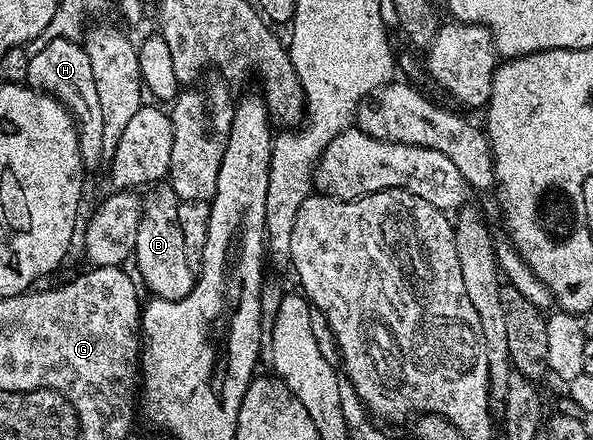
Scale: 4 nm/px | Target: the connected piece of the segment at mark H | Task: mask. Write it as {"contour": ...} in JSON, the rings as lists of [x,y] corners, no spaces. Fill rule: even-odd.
{"contour":[[[57,38],[49,42],[36,56],[30,57],[26,83],[39,91],[45,91],[47,95],[53,95],[66,106],[76,125],[76,137],[80,141],[80,157],[83,168],[103,166],[104,112],[100,109],[100,97],[96,94],[96,76],[92,73],[92,61],[88,61],[85,46],[81,42],[64,38]]]}

